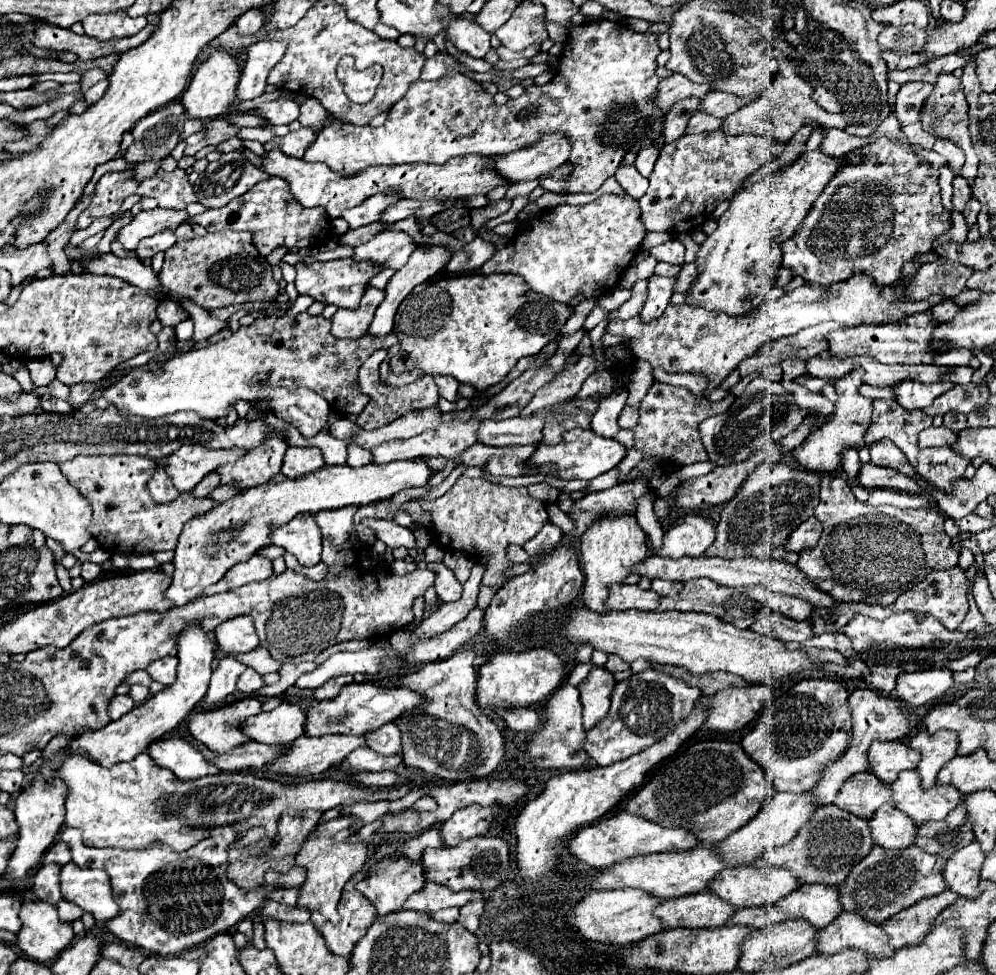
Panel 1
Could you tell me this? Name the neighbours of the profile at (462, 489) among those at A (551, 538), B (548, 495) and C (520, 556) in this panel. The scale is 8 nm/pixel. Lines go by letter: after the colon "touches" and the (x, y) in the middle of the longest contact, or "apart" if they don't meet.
A: touches (535, 534)
B: touches (534, 497)
C: touches (506, 551)

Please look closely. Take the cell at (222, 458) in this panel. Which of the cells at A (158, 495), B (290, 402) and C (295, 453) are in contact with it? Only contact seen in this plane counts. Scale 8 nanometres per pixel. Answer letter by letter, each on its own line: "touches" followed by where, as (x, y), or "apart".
A: touches (170, 478)
B: apart
C: apart

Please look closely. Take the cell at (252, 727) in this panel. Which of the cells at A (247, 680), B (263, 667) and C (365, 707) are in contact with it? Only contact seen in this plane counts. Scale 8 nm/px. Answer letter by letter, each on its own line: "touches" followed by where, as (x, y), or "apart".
A: apart
B: apart
C: touches (304, 722)

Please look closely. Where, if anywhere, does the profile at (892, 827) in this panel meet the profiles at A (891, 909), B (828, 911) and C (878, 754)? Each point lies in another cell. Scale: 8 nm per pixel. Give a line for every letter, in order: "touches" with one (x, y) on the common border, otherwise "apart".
A: touches (892, 849)
B: apart
C: apart

